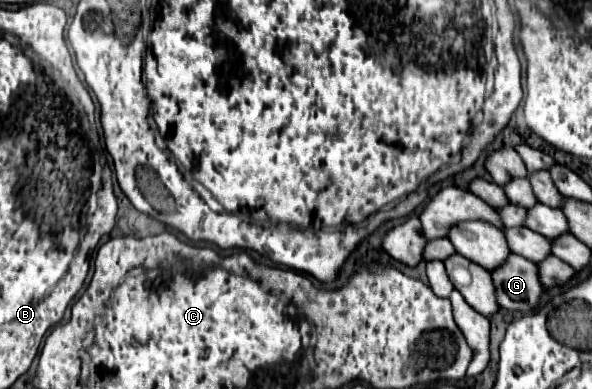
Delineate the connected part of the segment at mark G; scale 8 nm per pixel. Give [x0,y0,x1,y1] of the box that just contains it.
[492,255,542,311]

